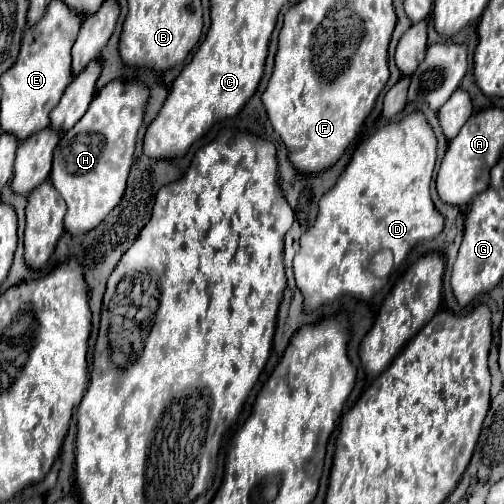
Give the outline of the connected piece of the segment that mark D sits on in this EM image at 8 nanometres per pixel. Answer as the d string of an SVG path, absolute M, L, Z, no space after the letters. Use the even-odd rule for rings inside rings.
M412 111L398 123L388 123L358 145L336 185L328 189L320 199L314 225L300 237L300 251L294 257L294 277L298 289L304 295L304 307L308 311L324 303L332 303L343 295L368 301L374 293L382 289L380 279L372 275L369 269L376 253L390 251L398 267L416 243L436 237L444 229L444 217L436 211L430 199L430 179L434 165L436 137L422 111Z

